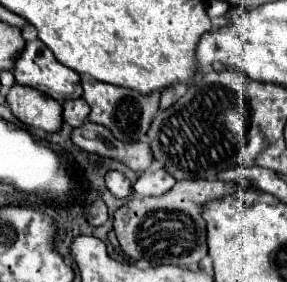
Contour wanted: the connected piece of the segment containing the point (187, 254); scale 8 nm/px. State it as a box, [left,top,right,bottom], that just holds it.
[114,180,238,266]

